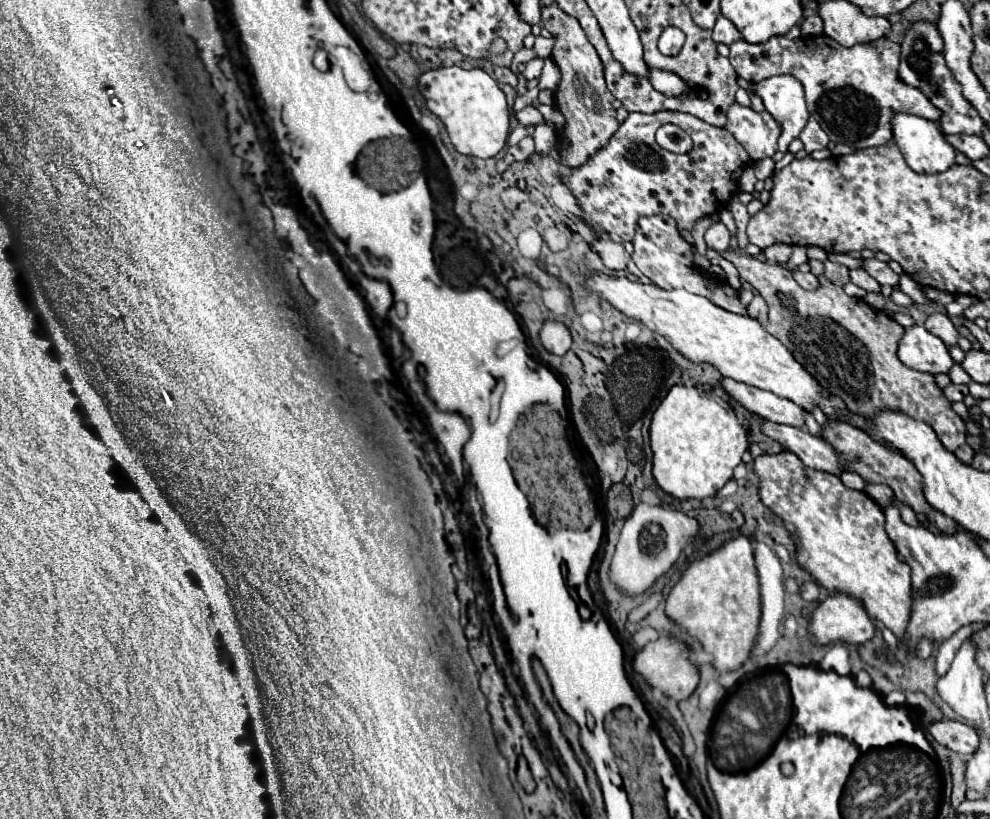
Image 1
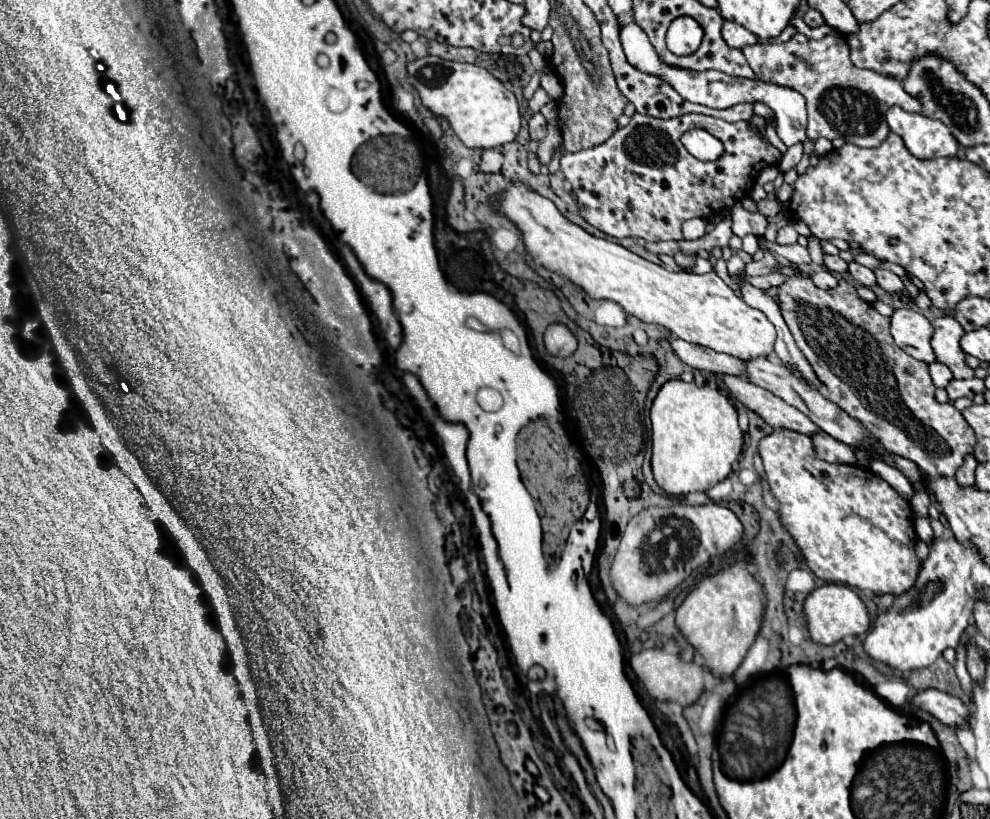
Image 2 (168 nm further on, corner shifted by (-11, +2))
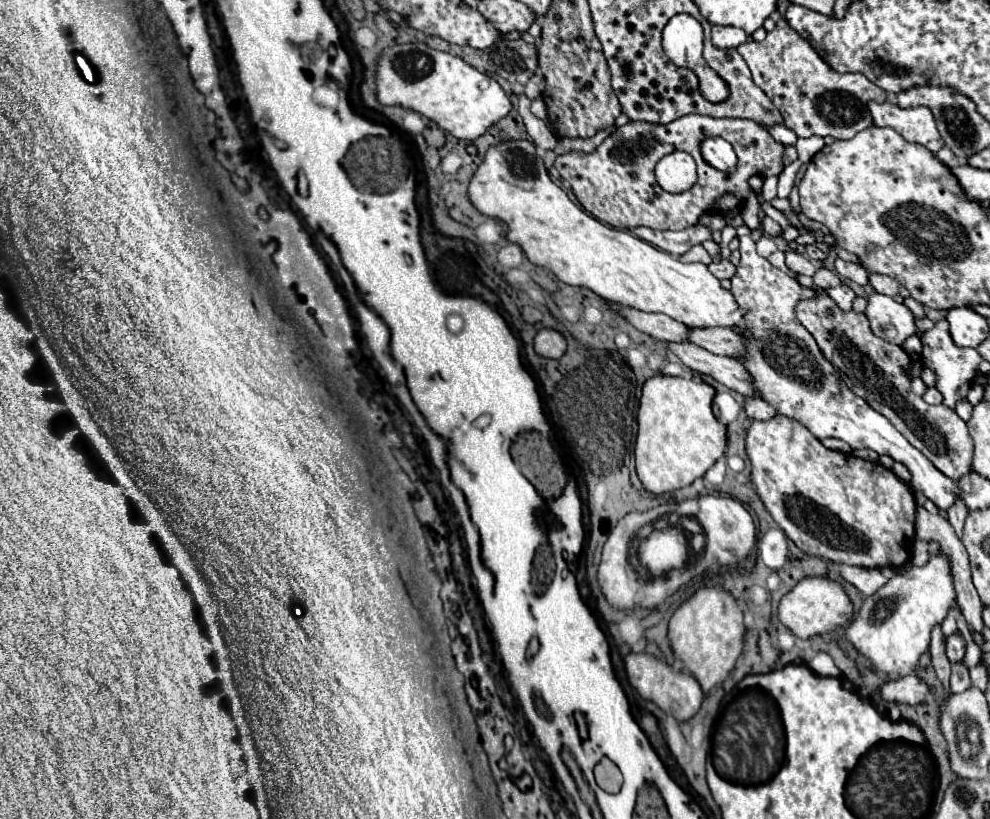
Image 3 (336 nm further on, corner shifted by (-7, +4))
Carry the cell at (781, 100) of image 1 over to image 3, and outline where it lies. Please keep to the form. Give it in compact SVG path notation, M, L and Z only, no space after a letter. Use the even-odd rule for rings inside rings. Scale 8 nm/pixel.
M716 71L710 73L706 79L698 79L698 87L700 87L700 93L704 95L704 99L708 99L712 103L722 103L730 95L728 83L724 83L724 79L720 79L720 75L716 75Z

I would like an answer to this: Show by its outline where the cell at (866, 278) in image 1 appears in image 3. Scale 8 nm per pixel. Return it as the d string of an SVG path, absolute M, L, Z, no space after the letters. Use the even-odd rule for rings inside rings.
M836 259L836 271L838 271L842 277L848 277L850 281L854 281L854 283L858 283L858 285L868 285L868 271L866 271L862 265Z

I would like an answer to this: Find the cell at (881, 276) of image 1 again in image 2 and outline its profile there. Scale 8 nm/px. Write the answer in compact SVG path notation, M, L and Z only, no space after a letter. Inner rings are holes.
M876 269L874 273L876 273L876 281L878 281L878 285L880 285L884 291L888 291L888 293L896 293L896 291L900 291L900 289L904 287L902 279L900 279L898 275L894 275L892 271Z

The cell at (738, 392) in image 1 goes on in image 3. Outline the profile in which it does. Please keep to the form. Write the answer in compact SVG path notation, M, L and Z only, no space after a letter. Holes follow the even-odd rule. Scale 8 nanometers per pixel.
M610 303L610 307L614 311L618 311L620 315L624 315L638 331L658 339L658 341L664 341L664 343L686 343L690 341L688 339L688 329L670 319L668 315L662 315L662 313L644 313L644 311L636 311L632 307L624 307L624 305L618 305L618 303Z

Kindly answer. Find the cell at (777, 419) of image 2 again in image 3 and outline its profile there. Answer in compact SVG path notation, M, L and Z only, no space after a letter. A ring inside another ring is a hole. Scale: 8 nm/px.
M668 343L668 347L692 371L714 377L718 383L726 385L730 391L736 391L744 399L758 397L752 375L738 359L712 355L710 351L704 351L694 343Z

